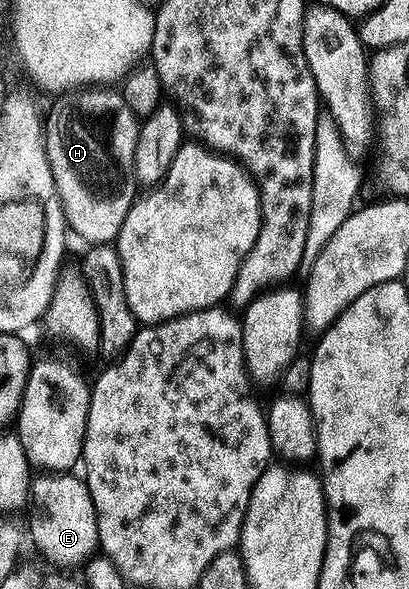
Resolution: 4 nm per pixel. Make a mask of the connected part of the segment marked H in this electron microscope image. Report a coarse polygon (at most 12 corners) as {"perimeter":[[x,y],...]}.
{"perimeter":[[121,91],[44,116],[67,229],[117,241],[136,199],[139,117]]}

